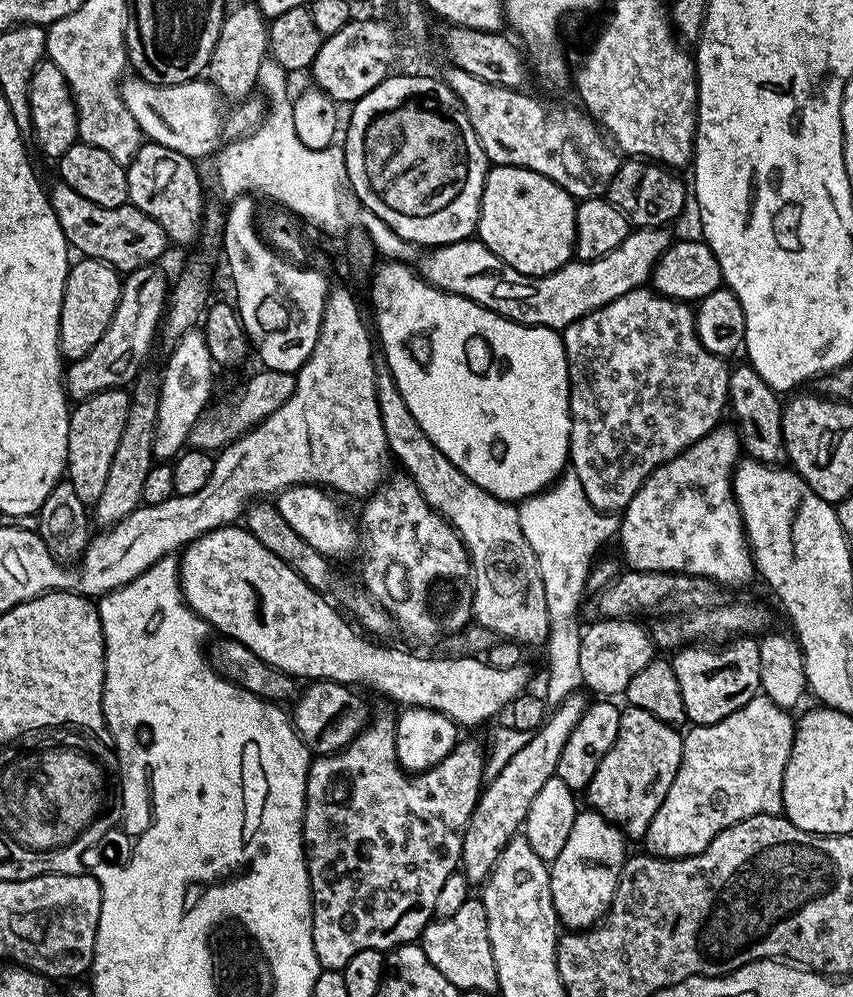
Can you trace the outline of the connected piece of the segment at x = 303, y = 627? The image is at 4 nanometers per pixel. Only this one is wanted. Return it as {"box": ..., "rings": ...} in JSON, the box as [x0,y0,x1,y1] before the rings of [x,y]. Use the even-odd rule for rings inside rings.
{"box":[178,526,529,728],"rings":[[[243,526],[210,530],[187,545],[182,555],[184,557],[179,557],[178,560],[180,590],[184,593],[188,607],[215,631],[217,628],[221,637],[242,642],[242,646],[254,650],[258,658],[289,672],[293,678],[305,676],[305,681],[308,682],[333,680],[349,686],[365,684],[366,687],[389,696],[399,706],[429,708],[446,714],[457,726],[464,727],[465,724],[468,728],[498,715],[499,712],[501,715],[510,701],[529,687],[528,668],[524,662],[518,666],[510,666],[510,670],[494,670],[494,666],[490,666],[487,659],[480,656],[447,654],[448,656],[440,656],[435,660],[432,656],[415,656],[404,648],[383,648],[380,645],[383,643],[380,642],[372,645],[373,641],[357,631],[329,597],[314,591],[306,581],[298,578],[298,574],[294,574],[294,570],[290,570],[290,566],[286,566],[282,558],[270,554],[270,550],[266,550],[266,546],[262,546],[262,542],[258,542],[258,538],[254,538],[254,534],[250,534]]]}

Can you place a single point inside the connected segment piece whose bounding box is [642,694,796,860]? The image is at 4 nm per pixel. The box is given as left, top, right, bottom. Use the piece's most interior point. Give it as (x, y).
(731, 770)

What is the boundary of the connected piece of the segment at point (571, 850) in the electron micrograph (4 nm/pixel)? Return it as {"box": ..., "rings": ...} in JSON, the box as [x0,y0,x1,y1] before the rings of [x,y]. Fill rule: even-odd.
{"box":[546,810,626,930],"rings":[[[591,810],[577,811],[574,826],[570,826],[570,834],[566,837],[566,846],[562,846],[562,854],[550,862],[546,875],[550,878],[550,894],[554,902],[557,921],[568,930],[587,930],[597,923],[612,907],[612,899],[620,881],[626,859],[626,837],[615,824],[602,814]]]}

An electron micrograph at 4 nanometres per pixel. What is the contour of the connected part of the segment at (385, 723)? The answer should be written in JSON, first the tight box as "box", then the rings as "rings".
{"box":[304,715,484,970],"rings":[[[373,715],[364,731],[358,733],[345,748],[332,752],[328,756],[316,756],[309,763],[306,778],[306,802],[304,803],[304,854],[308,862],[308,885],[312,891],[312,937],[314,938],[314,954],[318,954],[318,962],[324,970],[343,970],[346,962],[354,958],[362,950],[378,950],[384,952],[398,948],[402,944],[419,941],[424,927],[433,919],[434,902],[446,878],[457,871],[462,854],[462,838],[466,826],[472,817],[472,811],[480,800],[484,776],[484,752],[472,740],[461,739],[454,751],[446,754],[442,762],[438,762],[425,772],[409,774],[400,767],[396,760],[396,730],[384,716]]]}

